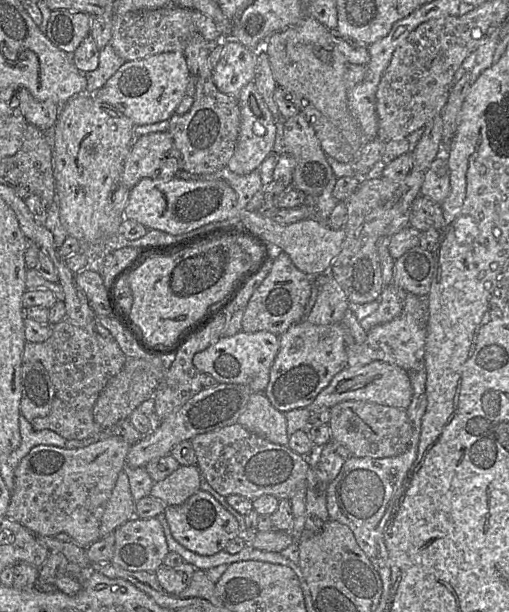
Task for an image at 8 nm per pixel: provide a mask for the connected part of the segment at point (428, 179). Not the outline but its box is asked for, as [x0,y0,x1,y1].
[420,147,450,204]

